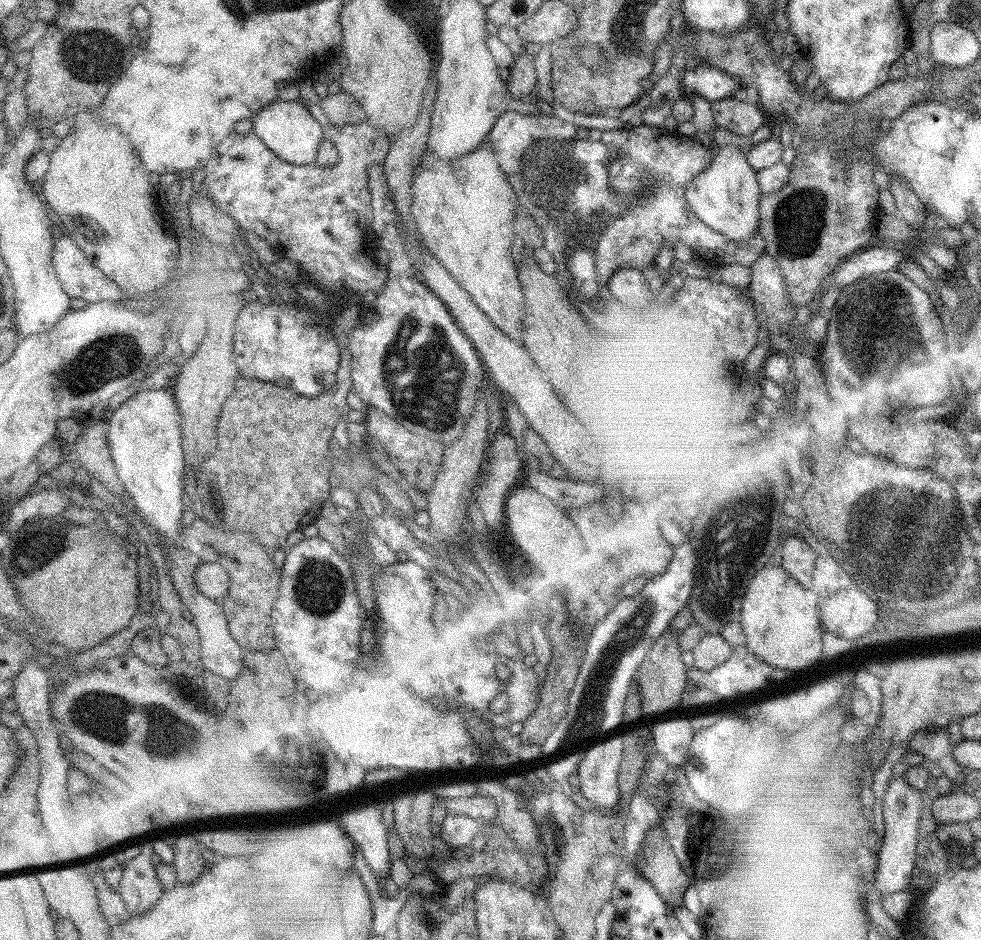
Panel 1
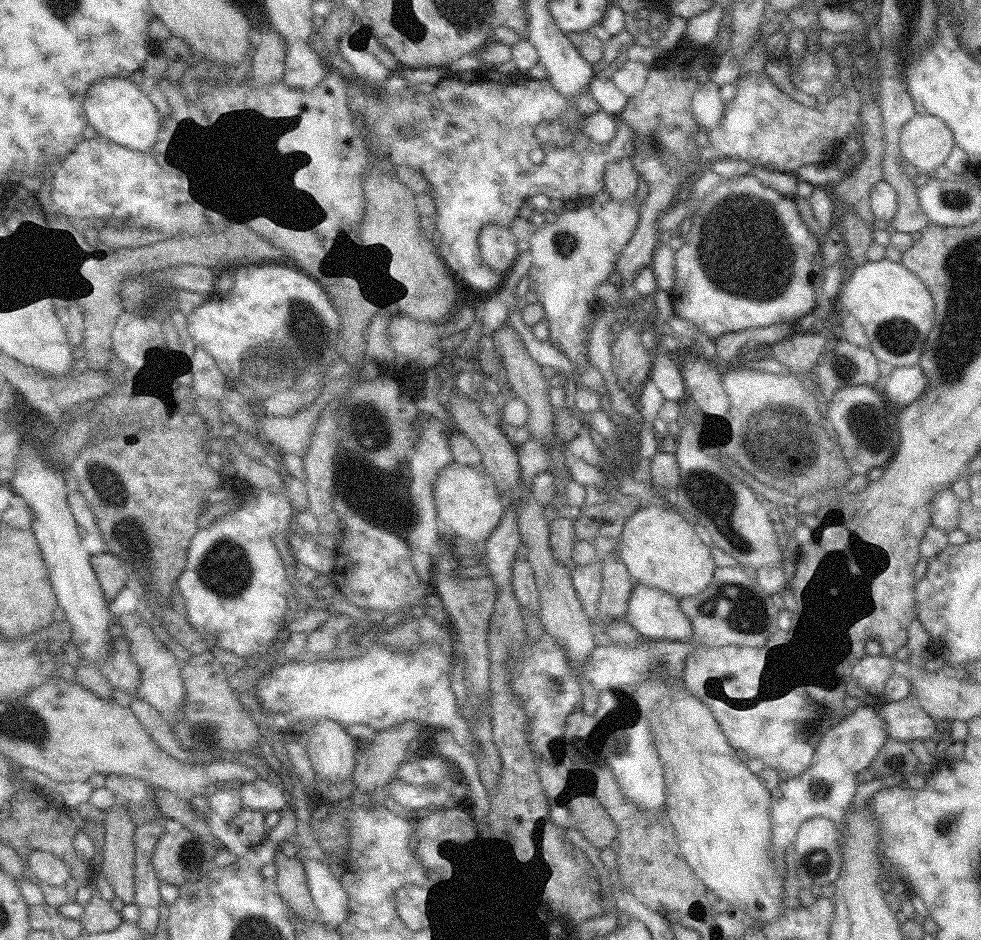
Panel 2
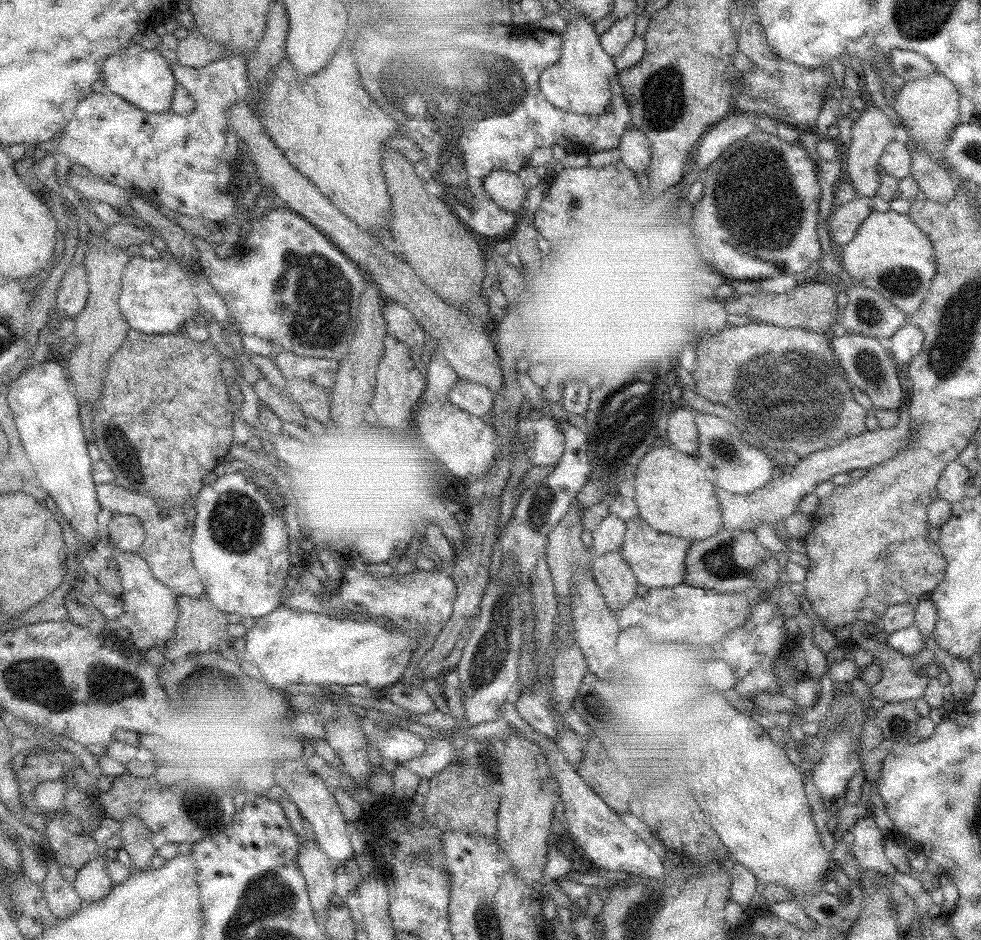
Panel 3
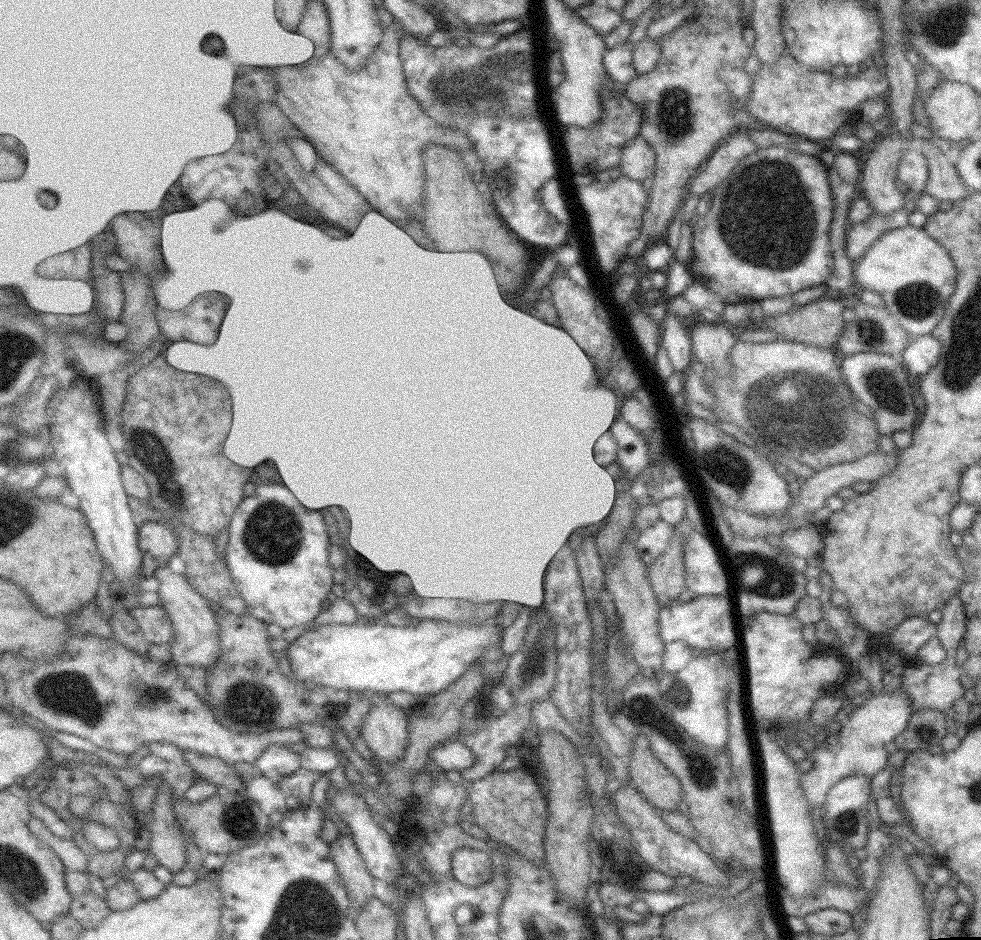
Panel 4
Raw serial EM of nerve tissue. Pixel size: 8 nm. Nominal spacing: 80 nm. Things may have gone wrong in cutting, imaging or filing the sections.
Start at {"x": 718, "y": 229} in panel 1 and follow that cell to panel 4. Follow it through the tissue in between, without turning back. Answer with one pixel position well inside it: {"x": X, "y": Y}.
{"x": 574, "y": 104}

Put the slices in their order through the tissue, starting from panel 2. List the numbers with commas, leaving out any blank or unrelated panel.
2, 4, 3, 1

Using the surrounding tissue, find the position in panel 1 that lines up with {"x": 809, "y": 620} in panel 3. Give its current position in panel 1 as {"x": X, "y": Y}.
{"x": 881, "y": 719}

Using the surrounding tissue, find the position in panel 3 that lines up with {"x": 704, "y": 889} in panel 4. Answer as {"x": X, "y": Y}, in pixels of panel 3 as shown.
{"x": 652, "y": 885}

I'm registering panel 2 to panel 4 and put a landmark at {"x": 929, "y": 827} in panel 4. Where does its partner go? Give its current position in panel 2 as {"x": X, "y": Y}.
{"x": 896, "y": 861}

